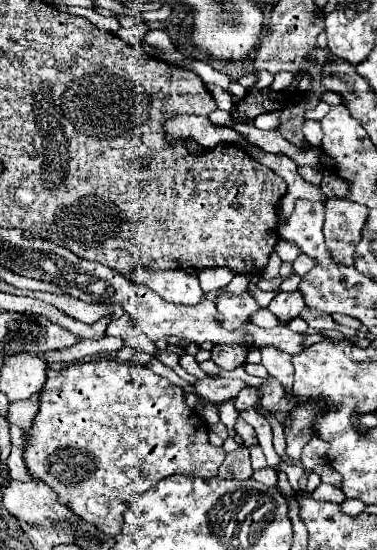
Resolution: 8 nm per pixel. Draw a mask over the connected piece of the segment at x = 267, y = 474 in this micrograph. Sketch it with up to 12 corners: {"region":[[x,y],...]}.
{"region":[[273,468],[253,472],[253,480],[265,486],[277,486],[277,472]]}

